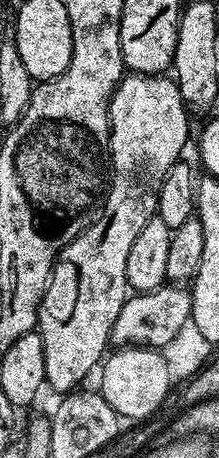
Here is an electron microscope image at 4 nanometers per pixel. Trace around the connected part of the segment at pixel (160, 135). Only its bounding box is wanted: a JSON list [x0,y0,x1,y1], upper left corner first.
[37,74,190,380]

